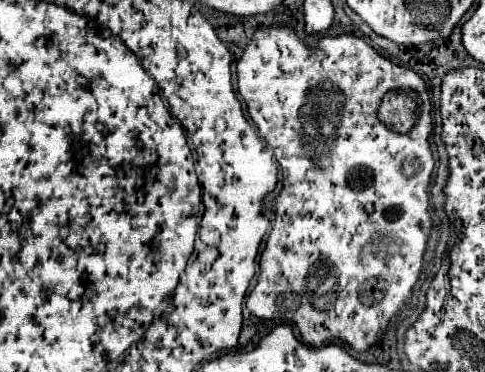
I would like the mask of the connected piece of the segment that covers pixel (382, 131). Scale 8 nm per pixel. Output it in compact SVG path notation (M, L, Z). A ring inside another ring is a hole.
M291 28L261 30L253 36L253 40L247 44L241 60L237 62L237 76L239 76L239 94L247 102L249 116L255 122L255 126L259 128L259 134L265 138L265 142L273 150L273 154L281 166L281 172L283 172L283 190L275 198L275 224L273 224L273 230L261 252L259 278L257 278L257 286L253 288L253 292L247 298L247 308L251 314L255 314L257 318L263 318L263 320L285 318L285 320L295 322L295 326L301 332L303 342L309 346L321 346L321 344L331 342L333 338L341 338L351 348L363 352L381 340L379 336L387 330L387 324L391 322L391 318L397 316L399 308L411 296L411 290L423 270L423 254L425 254L427 238L419 238L419 226L423 226L423 206L429 206L429 180L431 180L431 170L435 166L435 160L429 150L429 140L427 140L431 134L431 104L421 106L419 120L405 134L395 132L393 128L383 124L377 116L377 108L387 92L409 86L409 68L389 62L363 40L359 40L355 36L347 36L347 34L335 36L335 38L323 38L319 42L317 50L311 50L295 36L295 32Z

